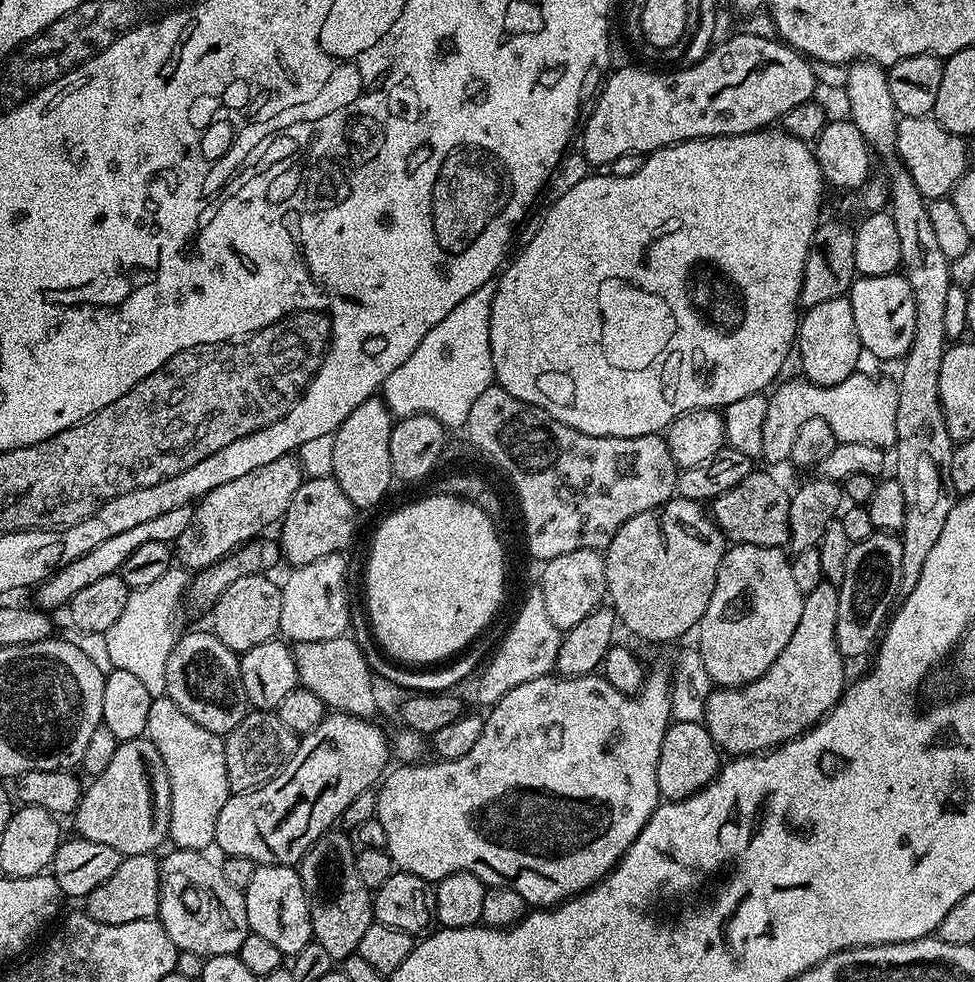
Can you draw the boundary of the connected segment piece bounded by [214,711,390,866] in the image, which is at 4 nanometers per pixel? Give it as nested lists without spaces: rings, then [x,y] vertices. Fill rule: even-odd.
[[[333,711],[325,715],[324,720],[314,726],[314,730],[299,737],[294,754],[284,763],[273,780],[267,780],[265,784],[253,788],[250,792],[229,795],[226,806],[222,806],[222,814],[218,814],[215,847],[220,847],[224,856],[250,858],[258,866],[299,865],[314,846],[314,842],[335,825],[332,824],[335,820],[337,823],[343,817],[346,806],[350,806],[350,802],[354,802],[358,794],[369,791],[385,775],[389,767],[388,760],[390,761],[390,736],[372,723],[376,722],[345,712]]]

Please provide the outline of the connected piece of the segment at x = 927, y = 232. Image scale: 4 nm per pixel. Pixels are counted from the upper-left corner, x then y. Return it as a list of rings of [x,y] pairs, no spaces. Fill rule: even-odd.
[[[857,60],[847,65],[848,77],[844,80],[844,92],[848,95],[847,115],[862,130],[869,149],[877,157],[884,159],[884,168],[888,171],[888,196],[892,199],[890,215],[894,218],[894,227],[898,229],[898,243],[902,249],[900,268],[902,275],[910,282],[910,290],[914,290],[914,342],[910,342],[910,350],[905,354],[900,376],[898,375],[898,430],[896,431],[896,472],[894,479],[902,486],[902,498],[906,498],[906,518],[904,527],[900,529],[900,545],[902,546],[902,578],[900,579],[900,596],[906,597],[914,586],[918,586],[918,578],[922,574],[922,565],[942,535],[942,526],[946,526],[946,514],[950,514],[954,503],[954,493],[950,482],[950,466],[954,442],[946,430],[946,418],[942,414],[942,402],[938,394],[938,370],[942,370],[944,349],[949,347],[950,339],[945,331],[946,292],[953,286],[954,278],[950,262],[946,254],[938,247],[934,229],[930,223],[928,201],[918,190],[914,178],[906,170],[906,166],[896,154],[896,126],[898,113],[894,106],[894,98],[890,98],[890,82],[887,71],[873,60]]]

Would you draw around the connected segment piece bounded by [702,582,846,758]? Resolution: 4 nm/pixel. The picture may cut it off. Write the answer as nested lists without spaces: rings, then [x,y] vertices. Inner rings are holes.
[[[822,582],[814,586],[804,597],[802,618],[798,618],[798,626],[790,642],[786,642],[786,650],[774,658],[770,670],[749,684],[740,688],[717,687],[706,702],[706,714],[702,721],[708,733],[714,738],[717,748],[729,757],[754,756],[771,749],[779,748],[787,740],[794,740],[804,732],[808,732],[816,723],[823,720],[834,705],[844,695],[844,664],[846,658],[838,650],[836,627],[838,626],[839,587]]]

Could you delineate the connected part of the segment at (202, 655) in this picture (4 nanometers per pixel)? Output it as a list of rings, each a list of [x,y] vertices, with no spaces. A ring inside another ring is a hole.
[[[185,631],[170,650],[170,658],[166,662],[166,695],[198,726],[210,730],[218,737],[225,737],[233,732],[242,722],[242,718],[250,715],[250,705],[246,696],[246,690],[242,684],[242,670],[240,669],[240,656],[230,651],[218,638],[213,636],[211,631],[188,632]]]

